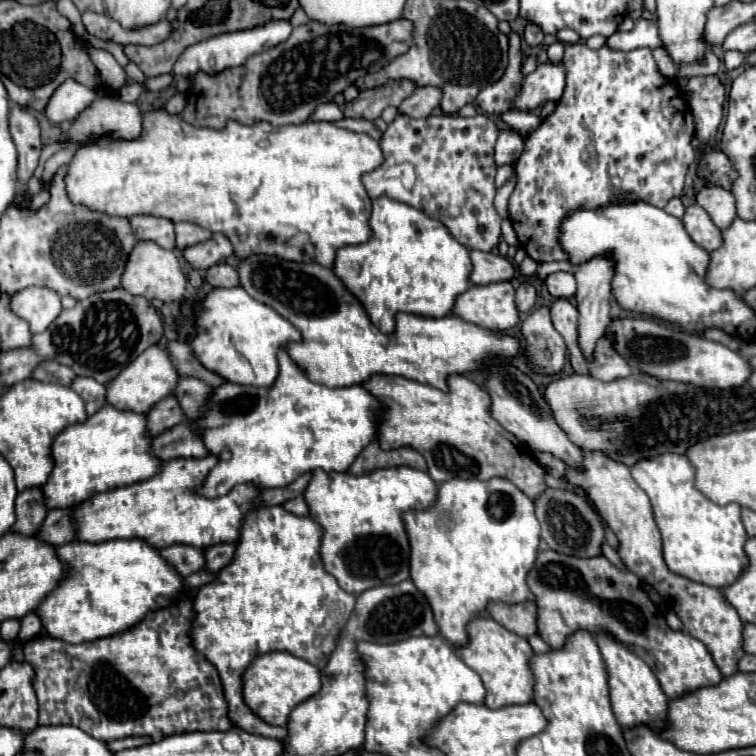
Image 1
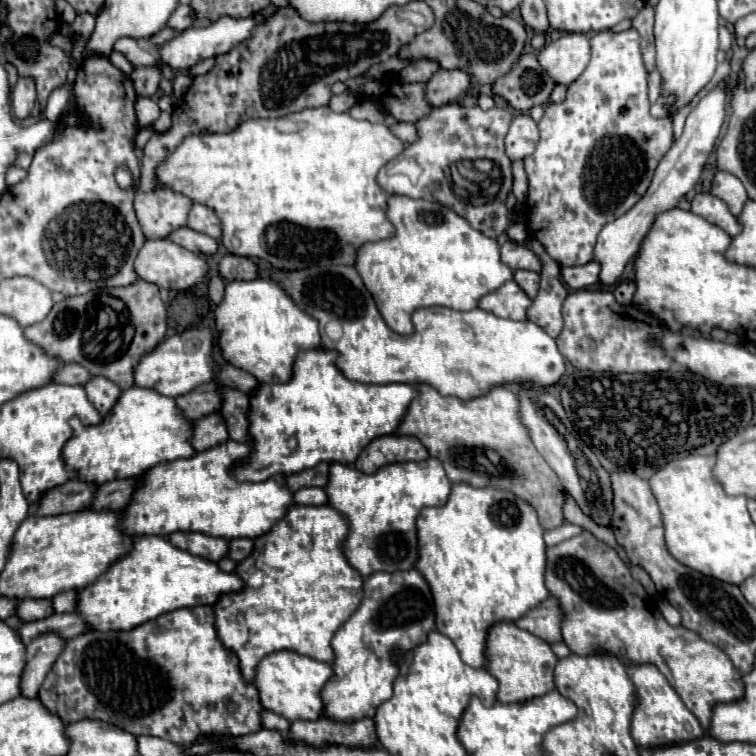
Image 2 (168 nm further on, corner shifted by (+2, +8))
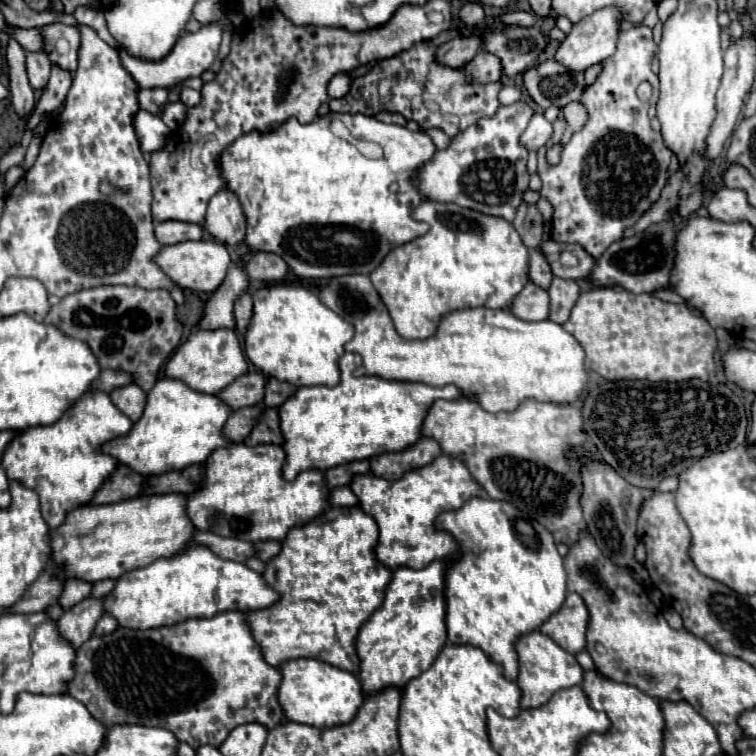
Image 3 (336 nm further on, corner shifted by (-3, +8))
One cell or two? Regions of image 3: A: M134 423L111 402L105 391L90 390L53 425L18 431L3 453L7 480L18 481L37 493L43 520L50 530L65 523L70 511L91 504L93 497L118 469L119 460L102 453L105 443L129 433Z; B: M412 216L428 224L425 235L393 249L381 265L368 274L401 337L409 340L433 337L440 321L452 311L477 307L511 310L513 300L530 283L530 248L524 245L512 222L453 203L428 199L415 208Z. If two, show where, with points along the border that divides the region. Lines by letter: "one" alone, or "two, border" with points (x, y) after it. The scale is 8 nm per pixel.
A: one
B: one

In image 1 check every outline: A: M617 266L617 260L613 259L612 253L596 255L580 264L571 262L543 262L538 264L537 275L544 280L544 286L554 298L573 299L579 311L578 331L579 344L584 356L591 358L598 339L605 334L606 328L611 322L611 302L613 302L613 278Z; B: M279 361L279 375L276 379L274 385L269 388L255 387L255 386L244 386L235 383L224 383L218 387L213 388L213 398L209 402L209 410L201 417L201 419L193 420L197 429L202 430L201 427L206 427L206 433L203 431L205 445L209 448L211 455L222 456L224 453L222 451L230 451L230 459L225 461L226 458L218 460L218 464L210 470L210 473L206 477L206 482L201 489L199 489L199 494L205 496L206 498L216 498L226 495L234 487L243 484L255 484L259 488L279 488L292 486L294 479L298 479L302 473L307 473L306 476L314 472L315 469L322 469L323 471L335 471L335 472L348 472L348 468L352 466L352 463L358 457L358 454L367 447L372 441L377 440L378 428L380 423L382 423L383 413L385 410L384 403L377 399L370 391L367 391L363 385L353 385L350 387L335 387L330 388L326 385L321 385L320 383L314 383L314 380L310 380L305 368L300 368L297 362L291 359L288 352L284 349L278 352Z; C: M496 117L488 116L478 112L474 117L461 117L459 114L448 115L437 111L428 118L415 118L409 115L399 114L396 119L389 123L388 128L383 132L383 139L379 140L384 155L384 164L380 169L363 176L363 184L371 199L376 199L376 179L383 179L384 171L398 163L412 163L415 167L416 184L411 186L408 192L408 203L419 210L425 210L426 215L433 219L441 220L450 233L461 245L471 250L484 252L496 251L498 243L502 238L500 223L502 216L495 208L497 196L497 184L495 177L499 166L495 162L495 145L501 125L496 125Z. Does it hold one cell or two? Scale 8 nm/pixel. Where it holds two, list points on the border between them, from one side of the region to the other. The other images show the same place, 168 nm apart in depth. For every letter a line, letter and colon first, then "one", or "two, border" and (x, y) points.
A: two, border (545, 280), (555, 271), (568, 271), (576, 282), (573, 299)
B: one
C: one

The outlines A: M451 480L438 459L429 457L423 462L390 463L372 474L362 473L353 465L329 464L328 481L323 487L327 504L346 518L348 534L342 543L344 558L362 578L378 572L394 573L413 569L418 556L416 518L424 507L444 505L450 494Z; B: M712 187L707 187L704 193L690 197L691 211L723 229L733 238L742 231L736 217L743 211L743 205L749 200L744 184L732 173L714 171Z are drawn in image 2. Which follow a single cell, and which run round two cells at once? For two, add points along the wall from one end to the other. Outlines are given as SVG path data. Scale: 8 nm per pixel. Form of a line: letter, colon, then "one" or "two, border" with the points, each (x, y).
A: one
B: two, border (706, 190), (721, 199), (735, 217)

